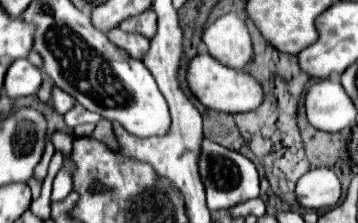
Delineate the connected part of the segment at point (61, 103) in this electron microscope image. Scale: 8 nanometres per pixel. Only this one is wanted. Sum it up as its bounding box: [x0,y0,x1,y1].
[50,87,76,115]

